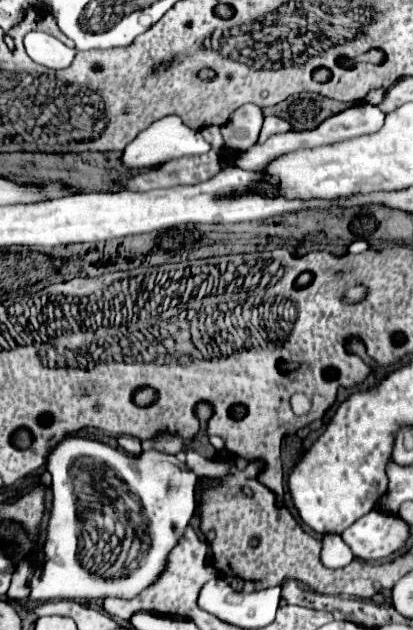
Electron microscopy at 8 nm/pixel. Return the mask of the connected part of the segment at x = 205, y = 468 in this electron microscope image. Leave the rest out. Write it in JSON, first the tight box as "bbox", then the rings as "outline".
{"bbox":[186,450,229,478],"outline":[[[186,450],[186,465],[198,477],[219,478],[228,474],[229,465],[225,460],[216,458],[207,462],[200,462],[194,450]]]}

